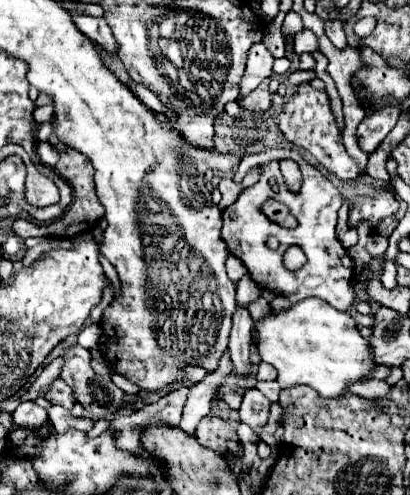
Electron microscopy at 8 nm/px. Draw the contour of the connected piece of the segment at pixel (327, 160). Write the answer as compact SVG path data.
M309 83L299 85L297 93L283 105L281 113L277 115L277 125L279 125L279 129L287 141L309 151L329 173L343 181L351 181L359 176L359 168L347 154L341 133L337 131L337 123L333 119L329 97L325 91L313 89Z

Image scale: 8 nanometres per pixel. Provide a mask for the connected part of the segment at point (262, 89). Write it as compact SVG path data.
M263 79L259 83L259 87L247 97L241 101L241 105L245 109L251 109L251 111L267 111L271 107L271 93L269 93L269 79Z

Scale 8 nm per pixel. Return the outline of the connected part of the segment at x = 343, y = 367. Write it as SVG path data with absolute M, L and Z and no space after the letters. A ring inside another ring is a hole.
M303 299L289 309L271 309L253 327L253 339L261 361L277 369L281 387L309 385L321 397L339 397L353 381L363 381L375 369L367 339L355 327L349 313L333 309L323 299Z

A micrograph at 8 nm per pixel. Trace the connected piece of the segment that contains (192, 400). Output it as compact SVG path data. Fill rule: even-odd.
M229 351L223 355L223 359L219 361L219 369L213 371L213 373L207 373L205 381L193 385L189 389L189 395L187 395L187 403L183 407L183 417L181 417L181 423L179 423L179 429L185 431L187 435L195 435L197 431L197 425L199 421L209 415L209 407L211 407L211 399L215 397L215 389L219 387L219 383L223 379L227 379L233 371L233 363L229 359Z

